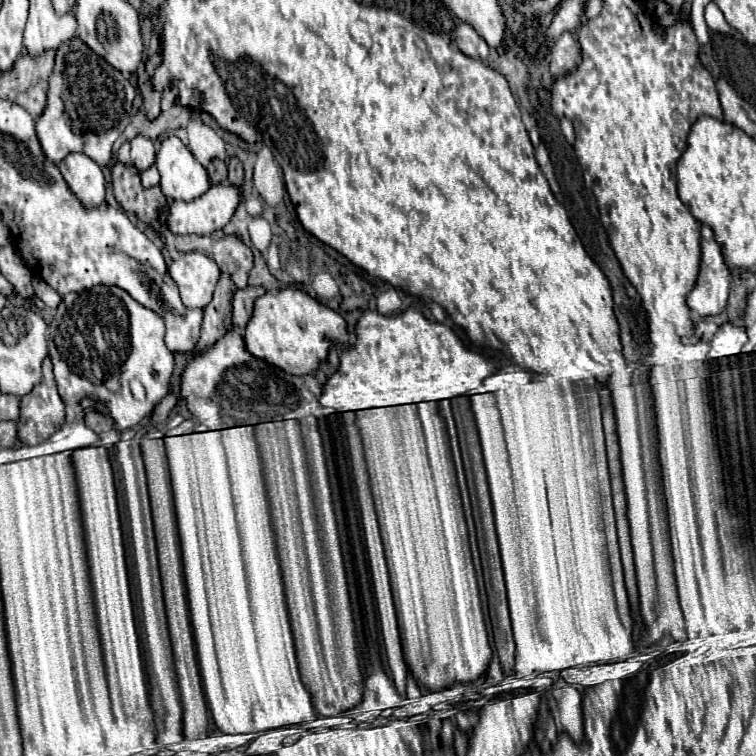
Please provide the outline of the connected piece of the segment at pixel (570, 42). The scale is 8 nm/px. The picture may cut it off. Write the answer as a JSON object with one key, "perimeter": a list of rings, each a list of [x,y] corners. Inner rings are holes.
{"perimeter":[[[562,33],[552,49],[550,49],[550,73],[554,77],[564,77],[568,71],[572,71],[580,61],[580,45],[574,33]]]}

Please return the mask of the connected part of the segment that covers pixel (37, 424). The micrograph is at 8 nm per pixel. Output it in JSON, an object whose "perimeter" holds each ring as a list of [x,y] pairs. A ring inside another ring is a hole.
{"perimeter":[[[50,359],[42,365],[44,379],[28,395],[22,397],[22,413],[18,423],[22,425],[22,443],[36,445],[54,433],[64,421],[64,405],[54,385]]]}

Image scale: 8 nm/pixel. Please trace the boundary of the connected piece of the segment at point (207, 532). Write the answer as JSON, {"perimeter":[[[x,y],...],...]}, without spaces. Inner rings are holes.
{"perimeter":[[[254,426],[164,437],[164,443],[176,501],[174,507],[199,670],[216,727],[222,733],[260,734],[258,731],[316,719],[312,695],[300,679]]]}

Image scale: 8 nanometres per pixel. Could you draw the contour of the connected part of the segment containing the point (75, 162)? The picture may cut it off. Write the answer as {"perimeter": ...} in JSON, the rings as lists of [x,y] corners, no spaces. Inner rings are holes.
{"perimeter":[[[70,153],[70,157],[66,157],[58,169],[82,207],[94,209],[104,201],[106,181],[102,169],[90,157],[82,153]]]}

